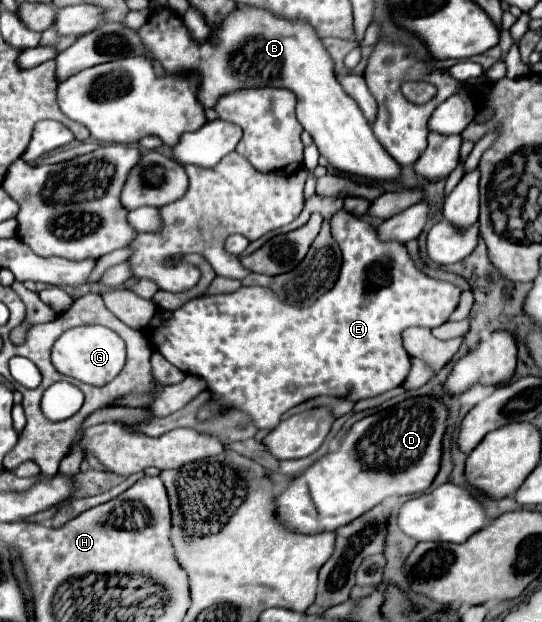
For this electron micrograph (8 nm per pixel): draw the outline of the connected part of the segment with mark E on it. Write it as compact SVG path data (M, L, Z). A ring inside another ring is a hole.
M339 210L331 220L331 234L341 246L343 266L335 286L313 306L293 308L283 304L271 288L247 286L231 294L189 300L175 312L157 312L145 328L145 336L153 348L173 366L185 374L197 374L207 382L211 400L197 410L199 422L227 410L241 410L253 420L257 430L273 430L289 408L311 398L337 396L359 402L393 390L405 382L411 370L411 358L403 348L403 330L411 326L441 326L459 304L461 290L457 286L423 276L411 262L405 244L381 244L375 228L353 214Z

